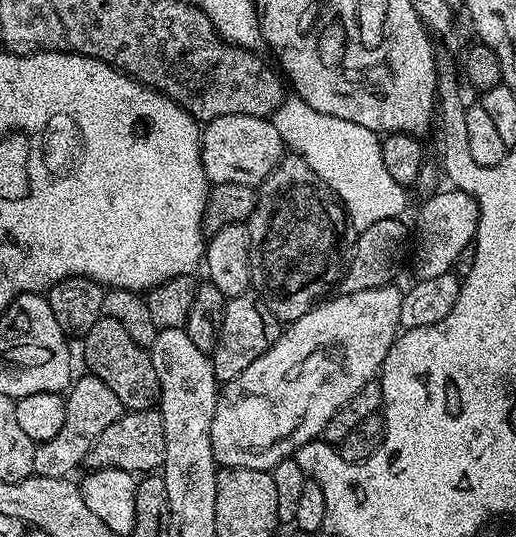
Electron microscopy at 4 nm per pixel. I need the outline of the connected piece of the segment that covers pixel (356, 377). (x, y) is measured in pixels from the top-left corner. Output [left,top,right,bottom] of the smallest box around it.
[210,284,403,472]

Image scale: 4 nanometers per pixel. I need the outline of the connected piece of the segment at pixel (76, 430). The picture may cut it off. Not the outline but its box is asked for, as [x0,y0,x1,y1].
[33,374,126,478]

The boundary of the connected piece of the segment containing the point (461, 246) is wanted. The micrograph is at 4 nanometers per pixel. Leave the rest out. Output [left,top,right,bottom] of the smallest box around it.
[412,188,480,280]

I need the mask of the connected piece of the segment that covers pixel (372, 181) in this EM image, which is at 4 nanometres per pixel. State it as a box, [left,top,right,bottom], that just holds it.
[270,94,406,229]

